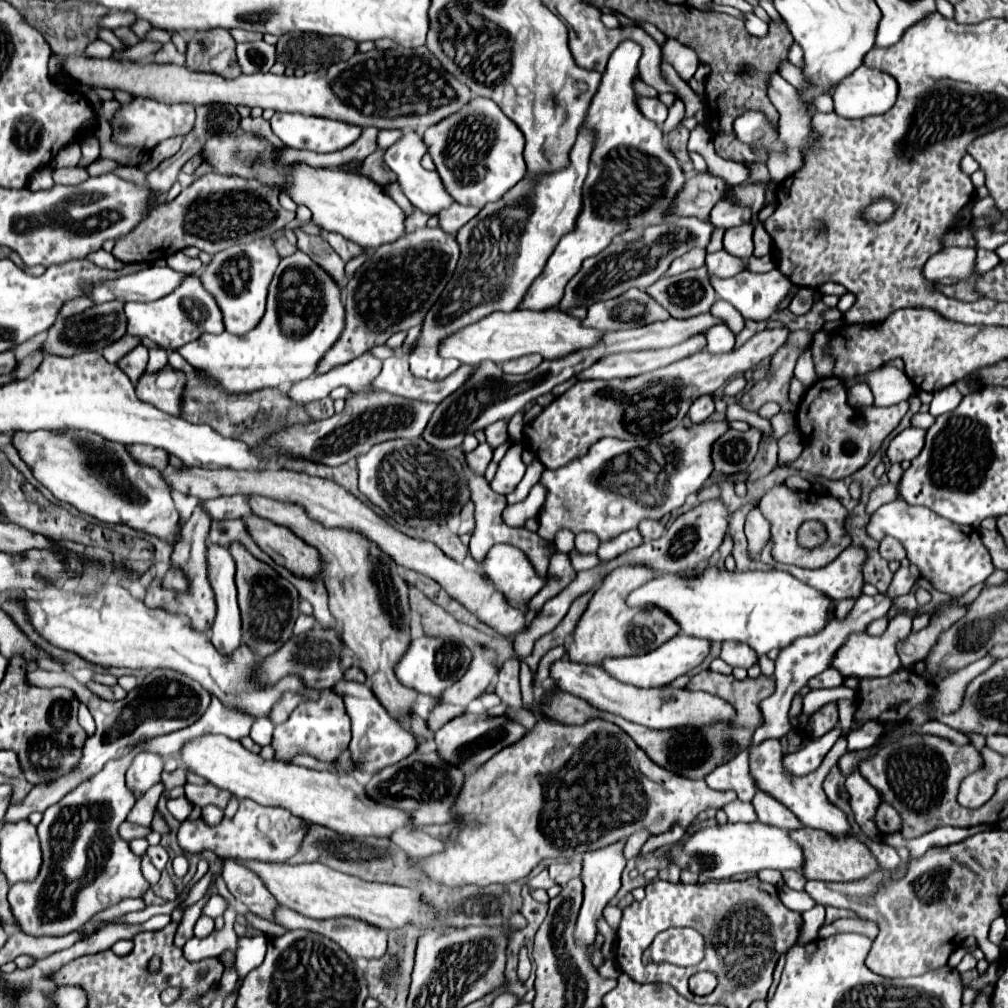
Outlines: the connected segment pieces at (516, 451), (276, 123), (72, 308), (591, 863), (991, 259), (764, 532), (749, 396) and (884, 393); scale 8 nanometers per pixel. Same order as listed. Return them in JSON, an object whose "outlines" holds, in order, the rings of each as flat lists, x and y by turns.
{"outlines":[[[514,443,508,453,504,455,504,459,498,465,498,471,494,475,494,479,490,481,492,491,500,493,500,495,508,495,516,489,516,485,522,481,526,465,522,463,522,443]],[[282,111,272,115,270,125,286,147,310,149,316,153,330,153,348,147,362,133,360,127,352,127,350,123]],[[78,297,78,299,70,299,62,305,60,309,60,317,70,317,70,315,76,315,76,313,82,313,84,309,92,307,94,303,90,299,84,299,84,297]],[[614,843,596,851,590,851,584,855,584,869,582,869,582,883,584,883,584,903,576,921,576,931,574,931,574,939,578,947,586,947,594,943,594,937,598,933,598,919,602,917,604,907,610,903,610,899,614,899,614,895,620,889,620,875,626,867,626,859,622,857,622,847,624,843]],[[984,251,984,255,976,257,976,271,986,273,986,271,994,269,998,263,1000,263,1000,259,998,259,998,255,994,251]],[[752,507,746,517,746,537,748,537,748,551,750,557,756,557,770,535,770,521,760,513,758,507]],[[794,331,788,337,788,343,782,345,780,351,776,351,776,355,772,357,772,361,770,361,772,367,770,367,768,379,760,381,752,389,744,391,744,395,740,397,740,405,750,411,758,411,766,401,776,401,776,403,780,403,782,409,796,407,794,403,788,401,788,385,790,385,796,357,802,349,810,347,810,341,812,341,810,331]],[[884,365,882,369,874,369,872,373,866,373,866,375,860,375,856,379,852,379,852,381,846,381,848,387,858,379,868,381,868,385,870,385,870,389,874,393,874,403,878,407,896,405,896,403,906,401,912,395,916,395,914,385,904,375,904,371,900,371,900,369,892,367,892,365]]]}

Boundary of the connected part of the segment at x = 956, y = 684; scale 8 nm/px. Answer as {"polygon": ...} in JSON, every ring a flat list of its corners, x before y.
{"polygon":[[986,655,986,657,978,659,976,663,970,663,968,667,956,671,952,677,948,677,946,681,942,681,940,685,936,685,938,687,936,707,942,713,956,711,956,707,960,707,960,699,964,695,964,687,968,685,968,681,972,681,976,675,980,675,982,671,986,671,994,661,996,661,994,655]]}

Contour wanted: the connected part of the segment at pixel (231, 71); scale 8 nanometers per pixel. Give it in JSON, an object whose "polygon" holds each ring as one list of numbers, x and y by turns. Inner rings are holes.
{"polygon":[[226,29,194,31,188,37,186,65,192,71,206,71,236,79,240,77,242,71,240,65,236,63,234,47,236,41]]}

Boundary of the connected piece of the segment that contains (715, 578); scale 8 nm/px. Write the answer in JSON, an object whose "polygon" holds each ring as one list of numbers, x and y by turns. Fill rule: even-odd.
{"polygon":[[759,557,754,561,760,569,748,569,746,573,720,571,712,565,696,579,662,575,632,591,628,605,664,607,664,611,678,621,682,633,710,641,740,641,750,645,758,657,772,649,786,649,798,637,818,635,824,631,830,623,834,599,806,583,800,583,786,571,777,571,763,564]]}

